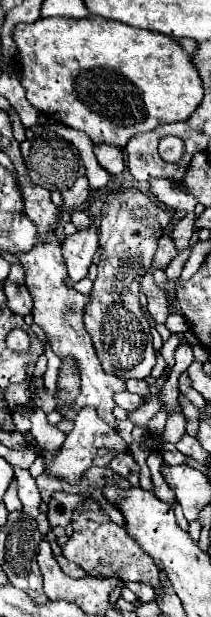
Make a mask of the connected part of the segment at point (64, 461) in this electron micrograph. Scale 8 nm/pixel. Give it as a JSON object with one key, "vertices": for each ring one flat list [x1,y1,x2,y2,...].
{"vertices":[[82,407,82,411,78,411,78,415,74,419,74,429,66,435,66,441,62,443,60,451,58,453,42,451,42,453,44,453,46,473,62,477,70,485,78,485,82,473,88,467,92,467,92,465,108,465,114,455,124,453,124,451,128,451,126,441,108,423,104,423,98,417,98,413,94,411,94,407]]}

